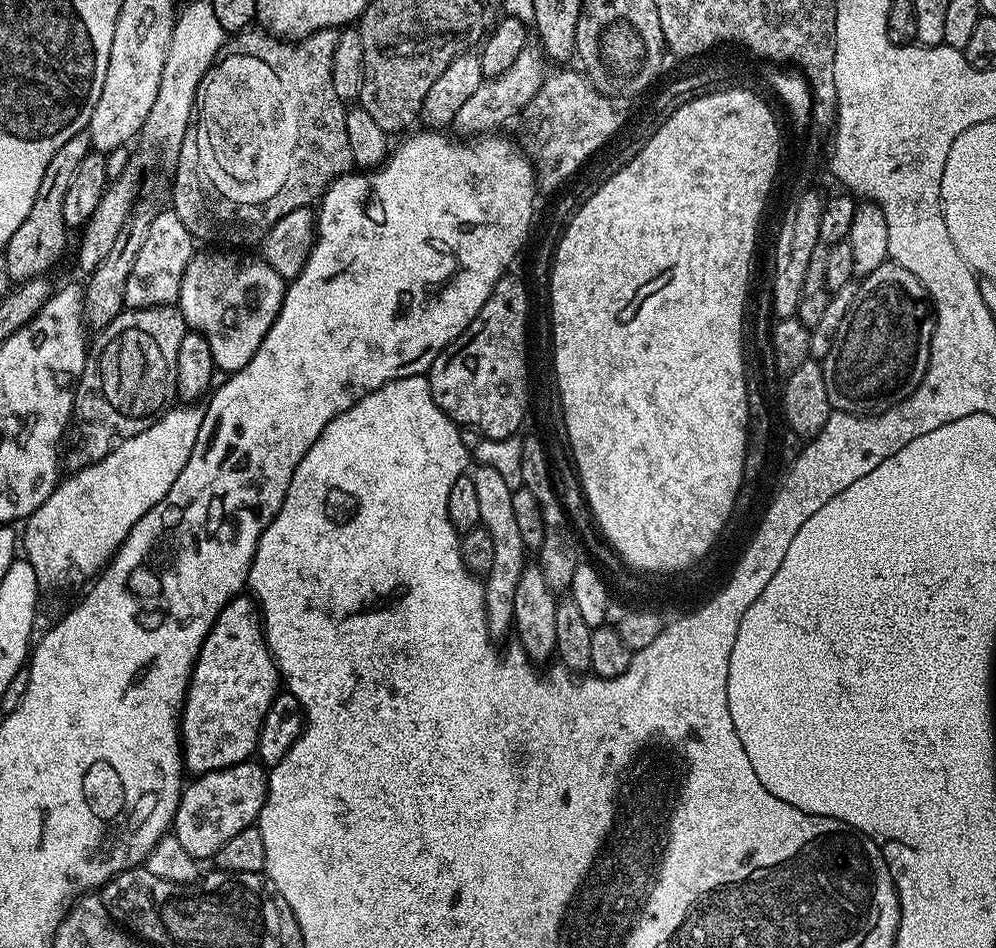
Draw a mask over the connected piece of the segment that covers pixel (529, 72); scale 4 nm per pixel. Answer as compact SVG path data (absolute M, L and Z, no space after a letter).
M533 47L524 48L518 54L518 59L506 70L505 74L486 78L479 88L475 90L473 97L465 101L465 105L458 110L452 123L453 130L464 135L461 137L470 138L472 134L482 136L497 131L498 126L508 121L516 115L519 110L523 111L531 105L537 90L544 81L544 71L542 72L542 56L539 51L533 52Z

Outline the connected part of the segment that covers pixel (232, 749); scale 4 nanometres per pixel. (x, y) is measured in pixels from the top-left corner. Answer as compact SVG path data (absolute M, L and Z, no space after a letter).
M247 595L234 596L224 605L207 647L200 647L192 678L188 681L188 697L184 700L180 718L180 738L184 767L192 774L217 772L220 768L245 763L255 753L260 727L278 693L278 669L264 640L262 612L257 601Z

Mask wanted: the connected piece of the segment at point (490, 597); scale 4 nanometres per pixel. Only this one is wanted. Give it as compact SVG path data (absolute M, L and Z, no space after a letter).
M479 465L471 473L474 490L478 494L478 514L483 528L489 532L494 542L494 562L486 575L484 584L484 611L489 614L504 612L511 614L514 610L514 589L518 587L518 578L524 573L526 549L522 542L522 533L514 519L514 502L512 489L506 486L505 479L490 466Z

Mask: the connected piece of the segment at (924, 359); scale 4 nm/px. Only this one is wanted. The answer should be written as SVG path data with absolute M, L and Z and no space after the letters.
M886 262L882 266L878 266L878 270L874 270L870 275L863 277L859 284L852 297L852 304L846 310L846 314L840 323L840 329L836 332L834 347L829 355L823 357L822 367L824 370L824 381L826 382L826 394L828 395L828 401L832 403L833 409L838 412L851 412L854 416L871 418L878 412L887 412L895 404L903 404L904 399L912 395L912 392L918 386L918 382L922 382L922 378L926 374L928 359L930 358L934 312L930 307L930 297L925 292L922 282L918 282L918 278L914 278L914 274L910 274L910 270L906 270L897 264Z

